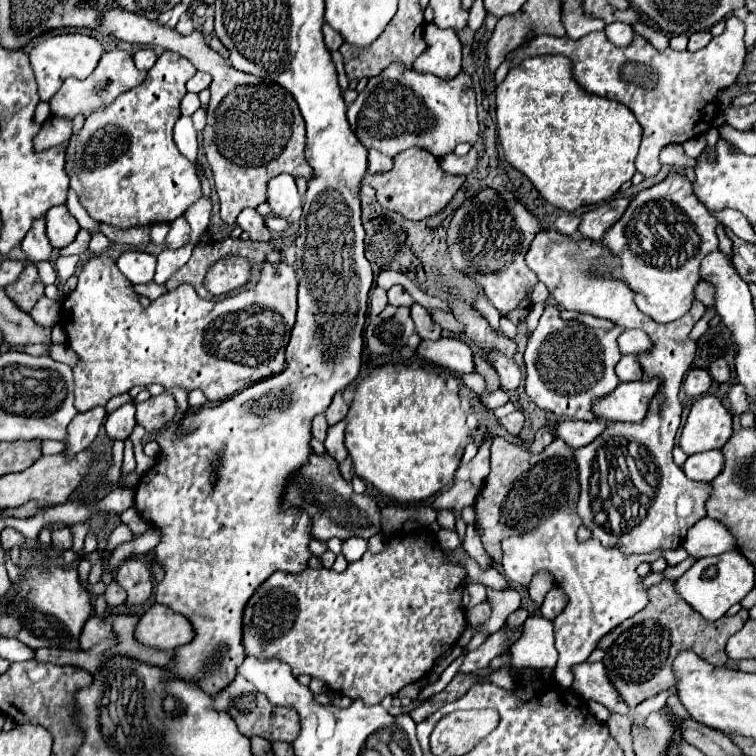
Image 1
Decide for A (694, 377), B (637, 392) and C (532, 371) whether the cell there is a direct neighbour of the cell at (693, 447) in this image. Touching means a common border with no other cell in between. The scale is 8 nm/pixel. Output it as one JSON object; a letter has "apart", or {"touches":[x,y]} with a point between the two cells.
{"A":{"touches":[699,396]},"B":"apart","C":"apart"}

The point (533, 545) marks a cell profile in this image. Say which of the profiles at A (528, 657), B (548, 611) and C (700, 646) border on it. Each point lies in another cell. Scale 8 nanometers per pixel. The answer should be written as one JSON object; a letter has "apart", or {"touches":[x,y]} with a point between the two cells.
{"A":{"touches":[554,644]},"B":{"touches":[567,599]},"C":{"touches":[627,618]}}

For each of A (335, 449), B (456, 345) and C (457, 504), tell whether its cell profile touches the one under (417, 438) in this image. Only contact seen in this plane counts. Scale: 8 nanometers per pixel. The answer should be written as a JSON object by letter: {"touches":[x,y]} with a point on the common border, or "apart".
{"A":{"touches":[343,439]},"B":{"touches":[436,367]},"C":{"touches":[448,488]}}

